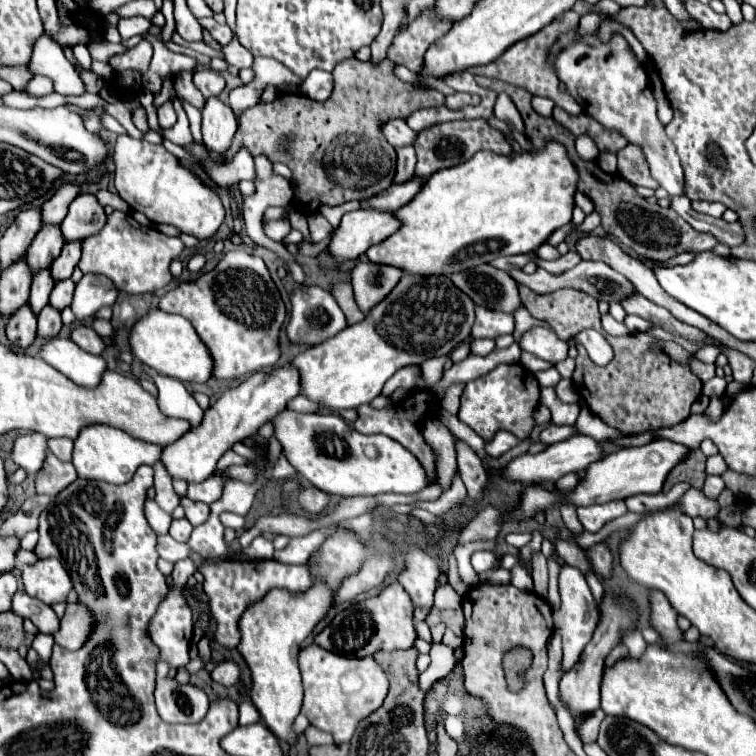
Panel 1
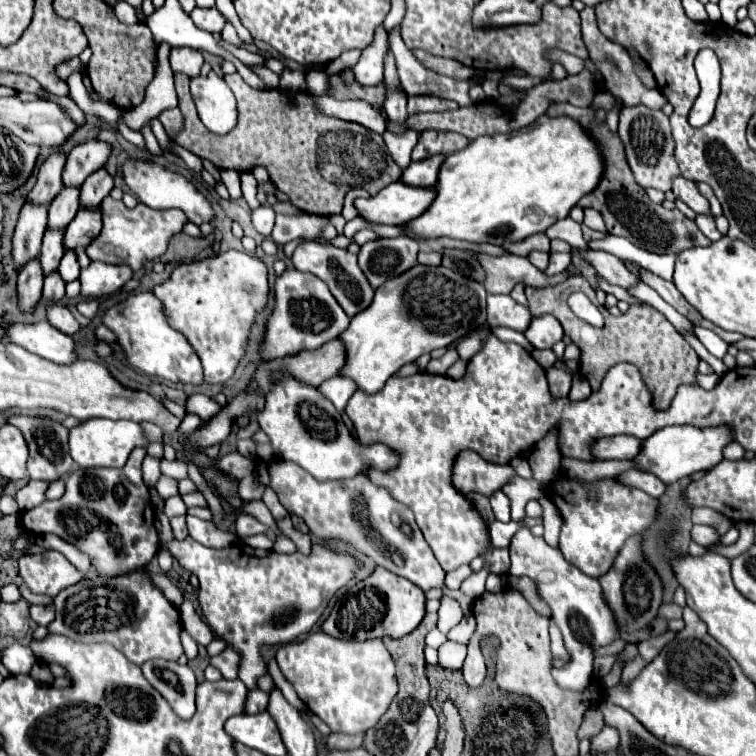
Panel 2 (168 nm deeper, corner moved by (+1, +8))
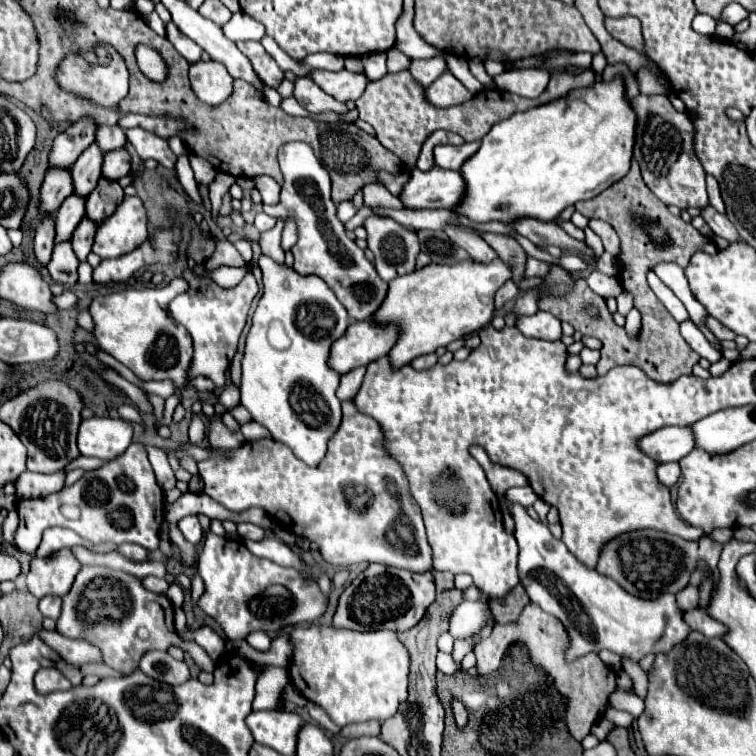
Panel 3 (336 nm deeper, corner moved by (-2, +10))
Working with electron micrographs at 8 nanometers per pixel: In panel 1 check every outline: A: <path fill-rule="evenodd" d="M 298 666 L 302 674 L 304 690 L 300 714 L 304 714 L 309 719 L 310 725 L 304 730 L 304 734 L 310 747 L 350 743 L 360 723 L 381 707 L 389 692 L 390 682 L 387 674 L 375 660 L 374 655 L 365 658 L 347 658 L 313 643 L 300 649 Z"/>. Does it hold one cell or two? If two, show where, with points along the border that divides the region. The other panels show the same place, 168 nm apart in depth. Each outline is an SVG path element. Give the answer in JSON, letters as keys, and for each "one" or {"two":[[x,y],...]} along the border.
{"A":{"two":[[310,725],[312,724],[329,733],[334,742]]}}

